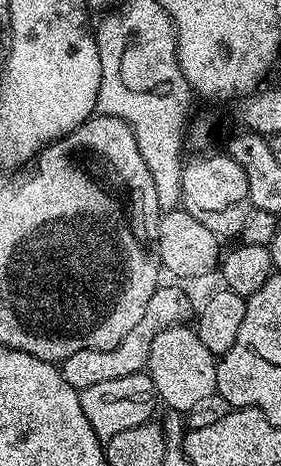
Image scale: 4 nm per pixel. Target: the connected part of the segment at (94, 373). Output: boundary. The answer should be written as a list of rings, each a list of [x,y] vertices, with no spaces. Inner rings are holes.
[[[164,283],[153,294],[153,298],[149,298],[149,306],[145,306],[145,314],[141,314],[141,322],[137,322],[137,326],[133,326],[133,330],[129,330],[129,334],[125,334],[125,338],[117,342],[117,346],[100,352],[77,350],[77,354],[69,354],[69,358],[62,360],[61,371],[65,382],[82,390],[89,386],[97,386],[97,382],[109,382],[109,378],[125,378],[134,372],[144,371],[153,338],[161,334],[161,330],[182,325],[190,308],[191,304],[181,289]]]

